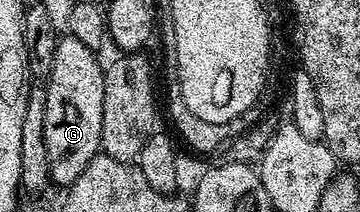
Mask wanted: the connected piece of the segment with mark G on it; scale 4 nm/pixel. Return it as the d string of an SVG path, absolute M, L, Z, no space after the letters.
M63 35L56 40L55 54L51 64L49 80L45 85L47 91L47 102L45 103L45 147L51 164L51 179L56 186L70 187L85 171L85 167L100 152L102 146L102 108L104 106L105 79L104 66L99 66L96 50L90 49L81 43L81 39L70 35Z

